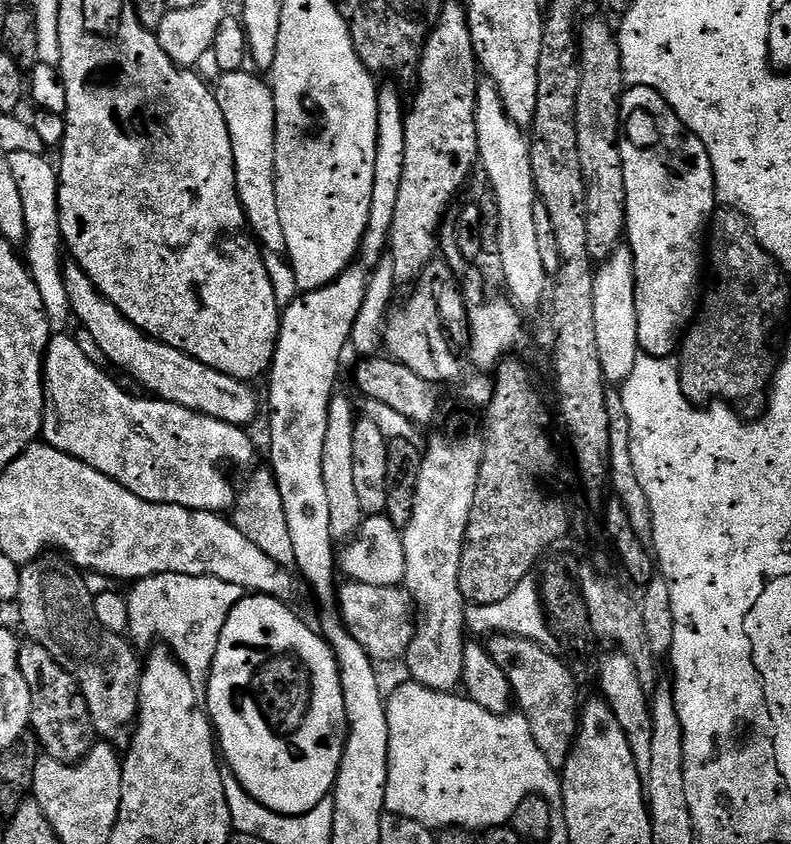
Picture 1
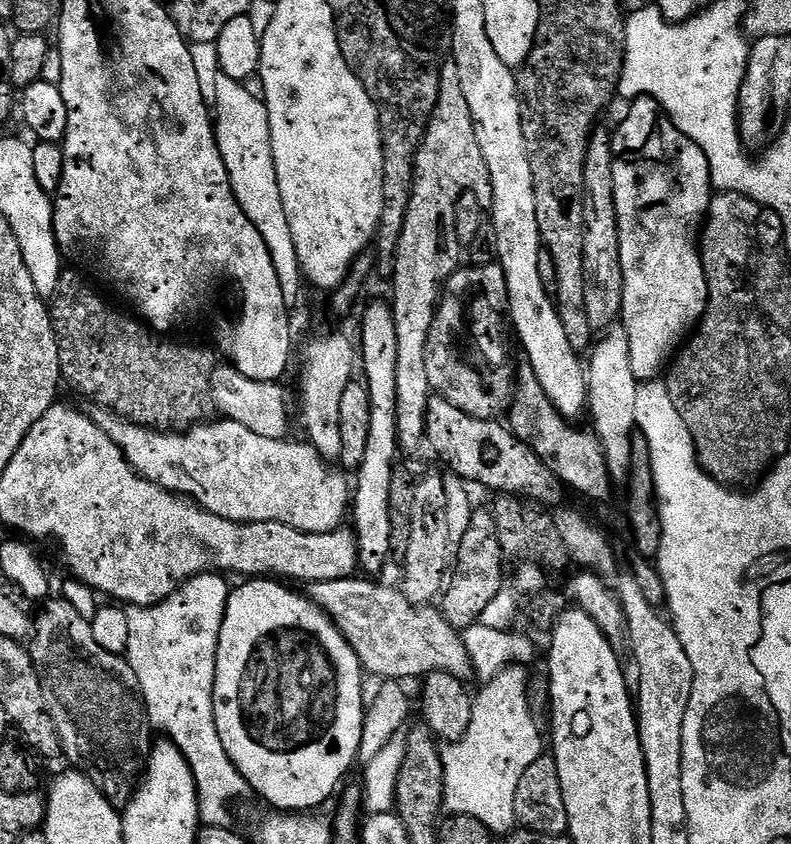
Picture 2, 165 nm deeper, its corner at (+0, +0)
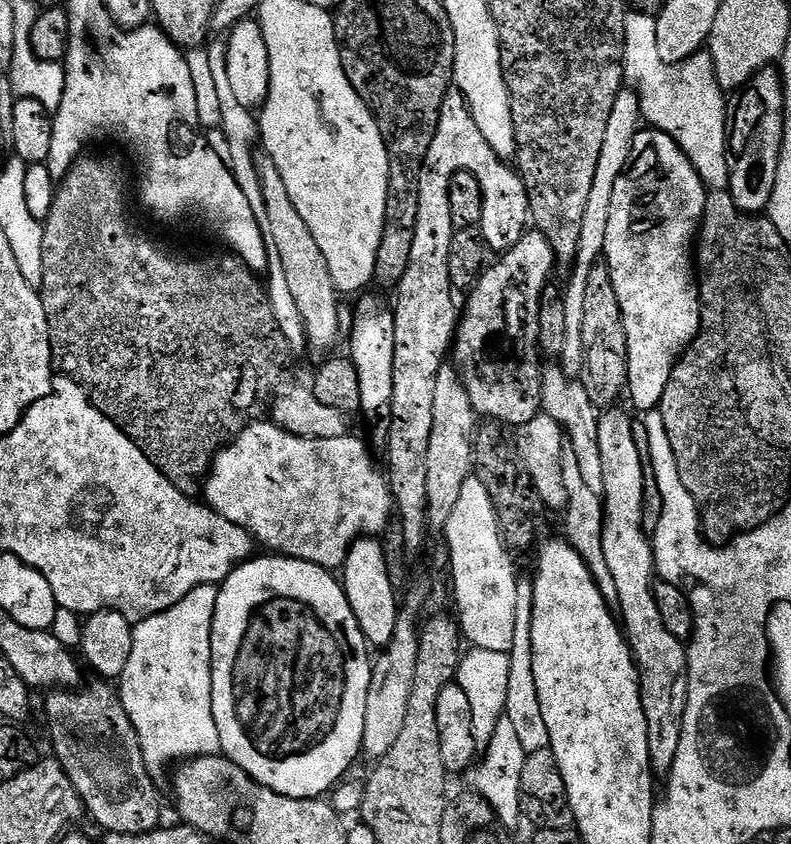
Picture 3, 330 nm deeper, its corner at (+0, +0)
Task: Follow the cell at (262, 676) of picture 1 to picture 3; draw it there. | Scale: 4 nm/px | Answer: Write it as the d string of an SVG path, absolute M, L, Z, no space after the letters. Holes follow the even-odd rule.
M263 555L245 560L219 585L220 593L212 623L212 709L214 722L218 726L220 752L262 786L290 798L314 800L331 793L345 779L344 771L356 759L361 759L362 730L366 724L366 694L370 690L374 660L371 655L368 657L370 645L358 626L358 618L354 618L354 610L350 610L343 583L337 577L335 580L332 577L335 575L329 569L305 560L293 560L290 556Z

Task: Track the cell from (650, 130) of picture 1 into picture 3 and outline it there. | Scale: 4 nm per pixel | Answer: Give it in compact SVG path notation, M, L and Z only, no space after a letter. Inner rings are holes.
M651 126L641 127L636 133L632 144L628 148L628 161L618 174L614 182L614 198L610 198L610 222L606 222L606 242L604 243L603 259L608 265L610 282L614 282L614 294L618 294L618 306L622 310L622 322L626 326L626 346L628 347L628 386L626 389L627 399L632 399L632 404L640 414L650 412L660 407L660 399L666 390L666 382L670 382L670 374L674 370L676 361L687 350L689 344L696 339L700 329L700 289L694 283L694 241L698 235L700 221L704 219L706 202L708 201L709 189L705 188L702 178L694 170L690 158L660 128Z

